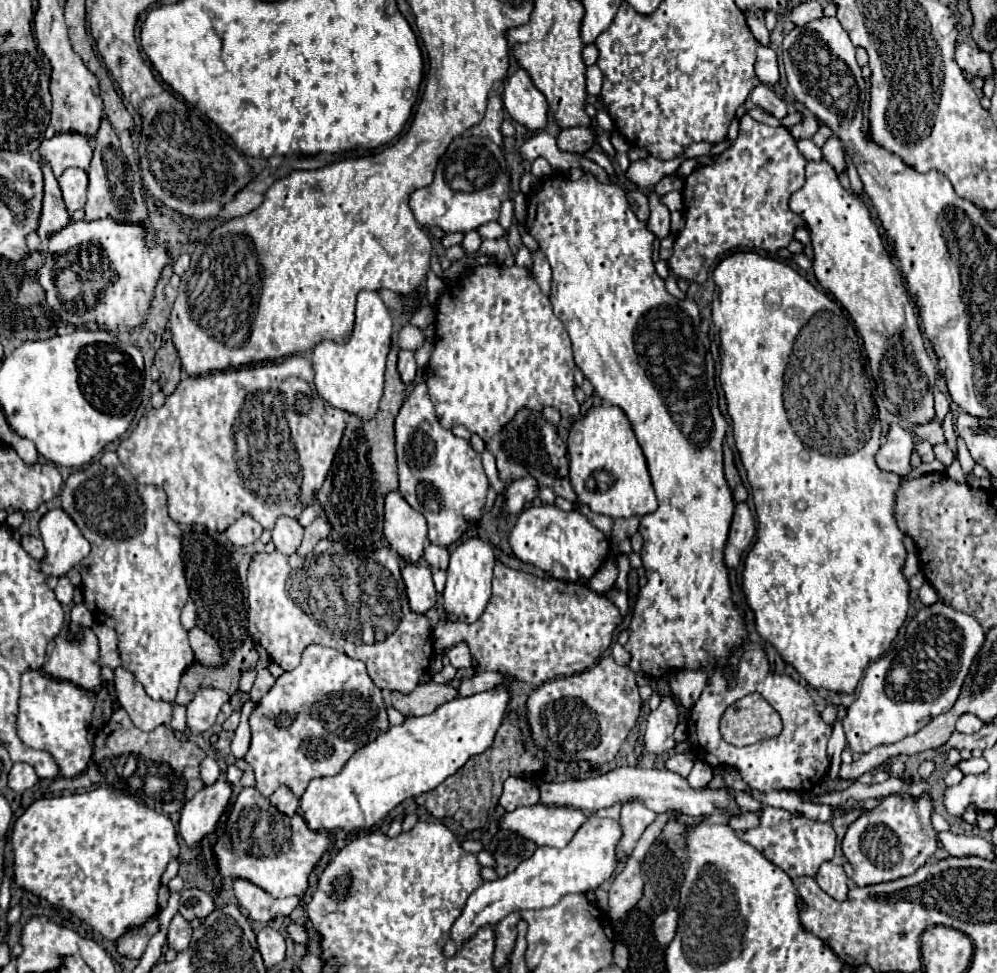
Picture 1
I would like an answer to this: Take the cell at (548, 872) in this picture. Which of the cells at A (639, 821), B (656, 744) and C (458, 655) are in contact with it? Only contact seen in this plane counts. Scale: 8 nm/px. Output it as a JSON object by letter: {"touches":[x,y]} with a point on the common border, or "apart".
{"A":{"touches":[618,841]},"B":"apart","C":"apart"}

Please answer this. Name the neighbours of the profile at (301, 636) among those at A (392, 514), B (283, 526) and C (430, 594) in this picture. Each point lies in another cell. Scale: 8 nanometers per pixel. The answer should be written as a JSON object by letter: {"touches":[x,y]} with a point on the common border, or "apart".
{"A":{"touches":[396,553]},"B":{"touches":[283,553]},"C":{"touches":[407,596]}}

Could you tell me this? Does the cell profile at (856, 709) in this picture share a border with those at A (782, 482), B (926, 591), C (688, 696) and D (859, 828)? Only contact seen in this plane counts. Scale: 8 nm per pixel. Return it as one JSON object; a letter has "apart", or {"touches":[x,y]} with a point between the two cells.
{"A":{"touches":[867,667]},"B":{"touches":[930,604]},"C":"apart","D":"apart"}

